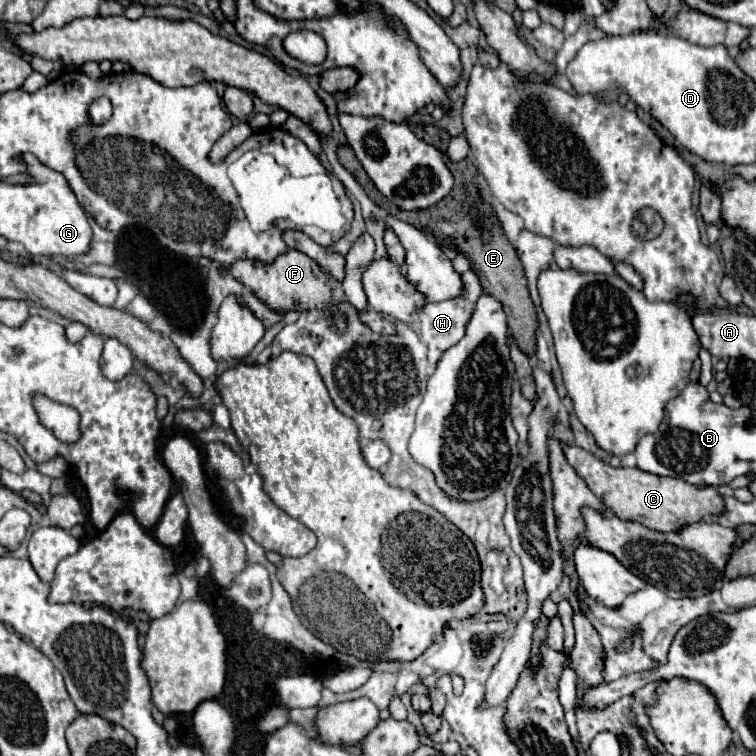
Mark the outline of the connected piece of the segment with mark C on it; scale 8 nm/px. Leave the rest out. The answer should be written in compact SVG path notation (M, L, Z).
M563 444L563 454L575 472L585 480L595 496L621 520L641 522L651 530L669 532L683 524L703 520L707 514L719 514L723 510L723 498L711 486L691 486L679 478L665 478L657 474L643 472L639 468L613 468L605 464L595 454L583 450L581 446Z

